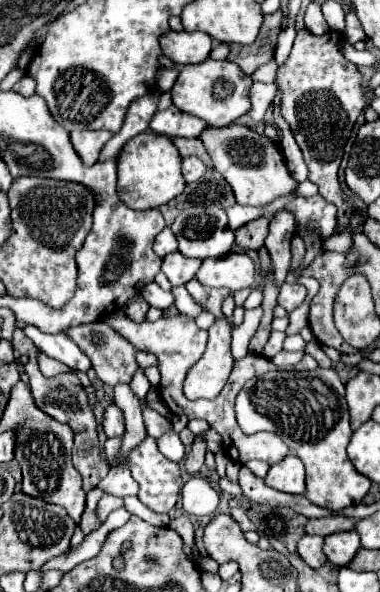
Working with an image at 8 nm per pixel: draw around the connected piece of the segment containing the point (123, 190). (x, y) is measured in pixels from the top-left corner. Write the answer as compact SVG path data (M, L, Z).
M143 131L143 133L135 135L131 141L125 143L125 147L117 159L119 199L127 207L139 209L139 211L155 209L155 207L169 203L171 199L181 195L185 189L185 179L181 175L181 161L183 159L181 159L177 147L173 145L171 137L159 135L153 131Z

